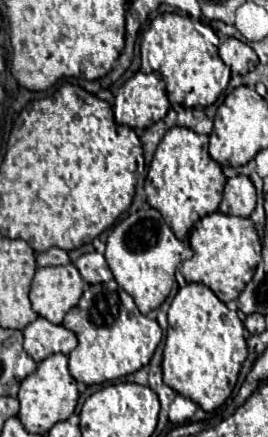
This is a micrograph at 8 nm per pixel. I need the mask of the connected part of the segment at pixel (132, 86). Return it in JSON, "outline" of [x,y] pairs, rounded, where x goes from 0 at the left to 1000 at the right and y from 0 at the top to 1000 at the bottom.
{"outline":[[[507,165],[433,215],[425,270],[485,293],[552,293],[604,275],[634,247],[597,169]]]}

